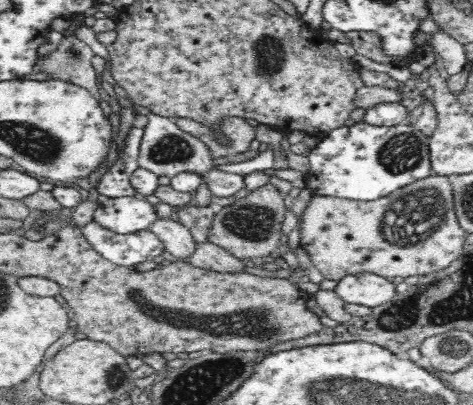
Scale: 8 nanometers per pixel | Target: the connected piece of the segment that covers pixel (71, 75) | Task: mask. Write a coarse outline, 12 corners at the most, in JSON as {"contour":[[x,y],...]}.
{"contour":[[64,36],[36,71],[98,93],[93,50]]}

